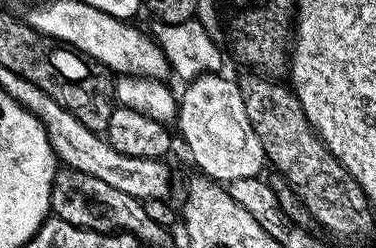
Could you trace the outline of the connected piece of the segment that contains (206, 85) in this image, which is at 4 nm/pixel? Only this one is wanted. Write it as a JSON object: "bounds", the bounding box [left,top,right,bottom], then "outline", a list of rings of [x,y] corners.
{"bounds":[176,74,267,184],"outline":[[[206,74],[197,77],[186,85],[187,93],[180,95],[177,104],[176,125],[184,142],[196,159],[198,168],[205,176],[222,184],[230,184],[237,178],[259,176],[267,162],[260,136],[253,130],[245,109],[243,91],[234,80],[226,80],[223,74]]]}

